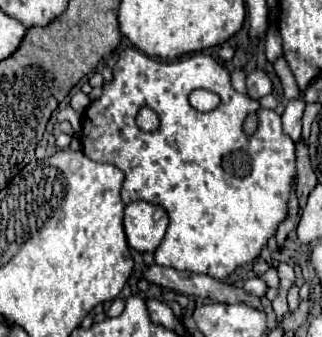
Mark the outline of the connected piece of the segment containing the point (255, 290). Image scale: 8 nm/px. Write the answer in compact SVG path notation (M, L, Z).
M249 279L249 281L245 281L243 289L245 289L249 295L263 297L263 295L265 295L265 291L267 291L267 285L265 285L265 281L263 281L263 279Z

